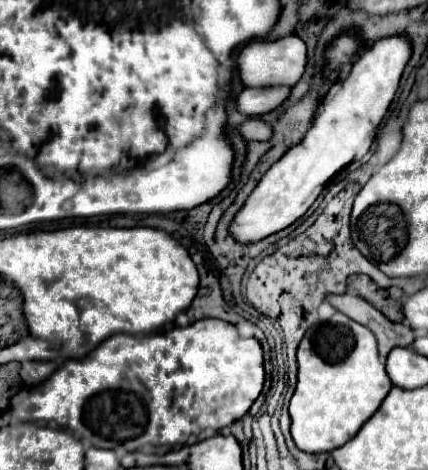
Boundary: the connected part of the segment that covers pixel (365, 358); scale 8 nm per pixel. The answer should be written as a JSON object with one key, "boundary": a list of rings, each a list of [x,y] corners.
{"boundary":[[[336,313],[328,321],[310,327],[298,347],[298,385],[290,399],[290,433],[294,435],[296,447],[302,451],[320,453],[344,445],[358,433],[364,421],[372,417],[390,389],[392,381],[384,371],[384,363],[376,349],[376,337],[370,329],[342,313]]]}

